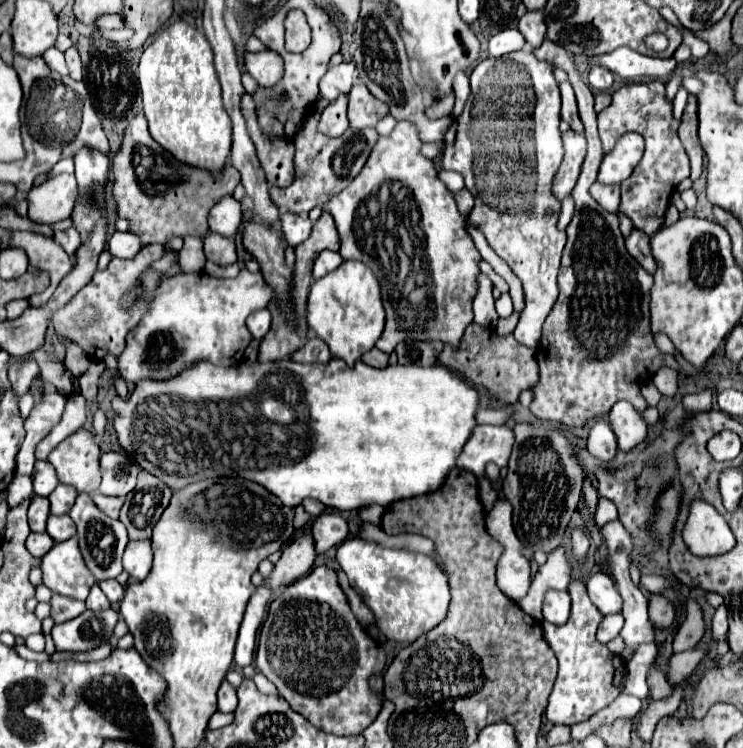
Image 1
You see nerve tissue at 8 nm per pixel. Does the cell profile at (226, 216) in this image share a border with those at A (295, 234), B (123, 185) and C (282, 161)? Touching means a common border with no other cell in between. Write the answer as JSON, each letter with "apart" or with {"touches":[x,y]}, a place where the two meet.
{"A":"apart","B":{"touches":[211,207]},"C":"apart"}

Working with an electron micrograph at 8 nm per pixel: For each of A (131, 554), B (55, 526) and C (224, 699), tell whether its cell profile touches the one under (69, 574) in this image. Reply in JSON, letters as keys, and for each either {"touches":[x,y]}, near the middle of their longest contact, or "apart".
{"A":"apart","B":{"touches":[65,540]},"C":"apart"}

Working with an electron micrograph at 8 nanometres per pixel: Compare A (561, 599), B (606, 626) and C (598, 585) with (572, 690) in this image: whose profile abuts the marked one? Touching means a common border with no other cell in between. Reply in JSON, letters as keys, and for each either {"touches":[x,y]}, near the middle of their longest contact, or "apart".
{"A":{"touches":[569,611]},"B":{"touches":[596,632]},"C":{"touches":[591,600]}}

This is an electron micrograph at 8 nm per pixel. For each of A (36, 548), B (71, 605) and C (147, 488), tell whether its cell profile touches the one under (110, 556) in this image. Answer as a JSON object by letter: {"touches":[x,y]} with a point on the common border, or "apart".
{"A":"apart","B":"apart","C":{"touches":[125,528]}}

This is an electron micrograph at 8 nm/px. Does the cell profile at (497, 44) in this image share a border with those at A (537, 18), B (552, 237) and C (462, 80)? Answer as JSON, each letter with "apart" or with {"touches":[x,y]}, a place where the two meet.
{"A":{"touches":[523,36]},"B":{"touches":[505,54]},"C":"apart"}

